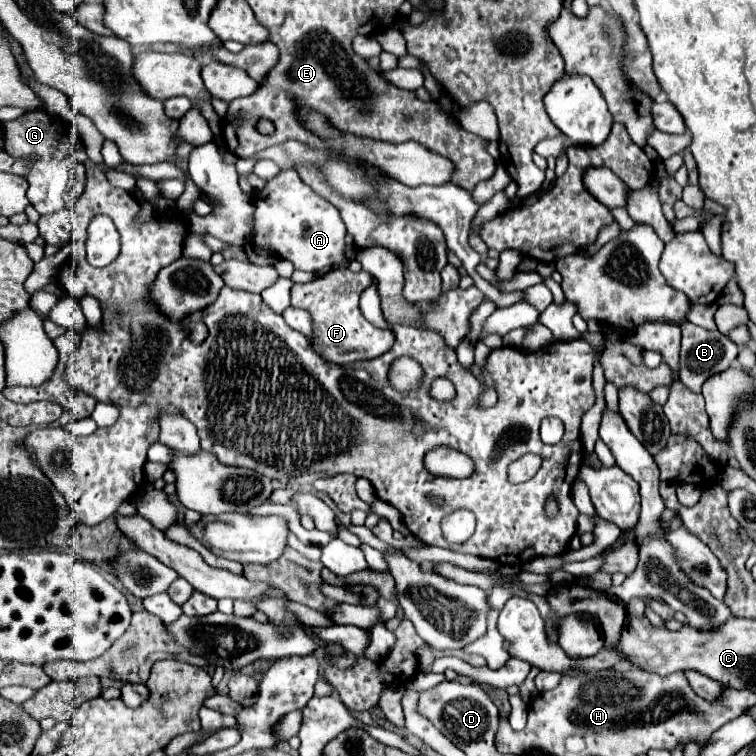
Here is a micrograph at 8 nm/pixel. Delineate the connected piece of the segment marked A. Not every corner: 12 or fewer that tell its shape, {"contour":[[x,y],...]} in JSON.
{"contour":[[296,170],[256,196],[252,242],[318,272],[344,262],[340,212]]}

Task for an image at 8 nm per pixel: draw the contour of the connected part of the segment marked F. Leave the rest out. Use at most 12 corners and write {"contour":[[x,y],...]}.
{"contour":[[334,268],[294,284],[312,348],[332,364],[392,348],[358,308],[372,276]]}

